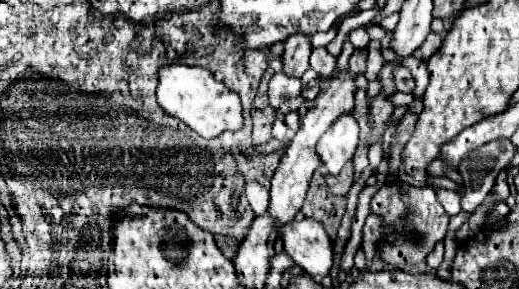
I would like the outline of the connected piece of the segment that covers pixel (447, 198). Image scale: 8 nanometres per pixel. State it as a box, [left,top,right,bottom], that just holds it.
[438,191,460,215]

